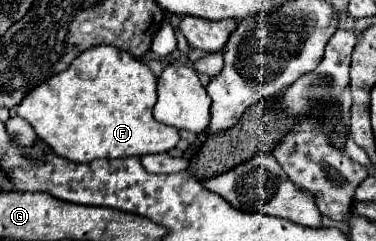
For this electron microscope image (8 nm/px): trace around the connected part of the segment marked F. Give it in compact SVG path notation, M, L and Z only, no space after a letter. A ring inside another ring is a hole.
M96 45L80 53L74 63L52 77L50 81L32 89L18 105L16 113L26 119L36 135L56 153L74 163L90 163L102 157L140 157L140 155L156 155L166 153L180 141L178 129L166 127L164 123L156 121L152 115L152 107L156 105L156 77L136 57L126 51L120 51L110 45Z

